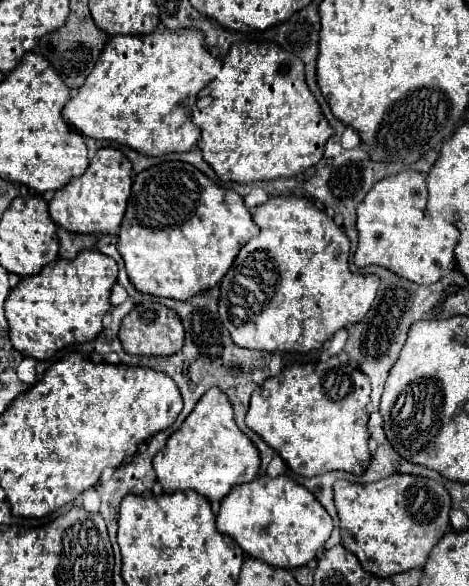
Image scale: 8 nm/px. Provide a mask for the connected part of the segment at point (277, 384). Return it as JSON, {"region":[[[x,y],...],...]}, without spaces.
{"region":[[[330,357],[318,363],[292,363],[280,375],[266,379],[252,393],[246,425],[256,431],[288,467],[304,477],[328,473],[332,469],[362,475],[370,463],[368,451],[368,377],[348,361]]]}

